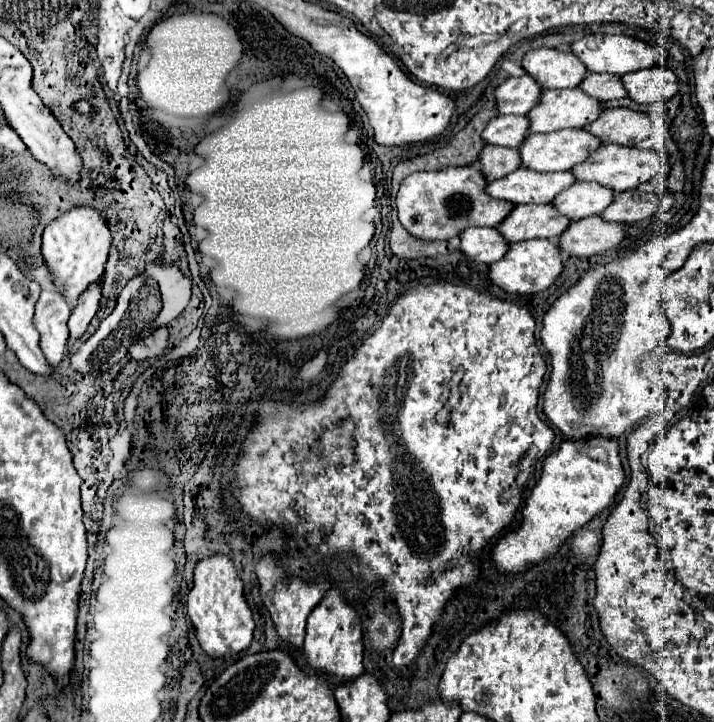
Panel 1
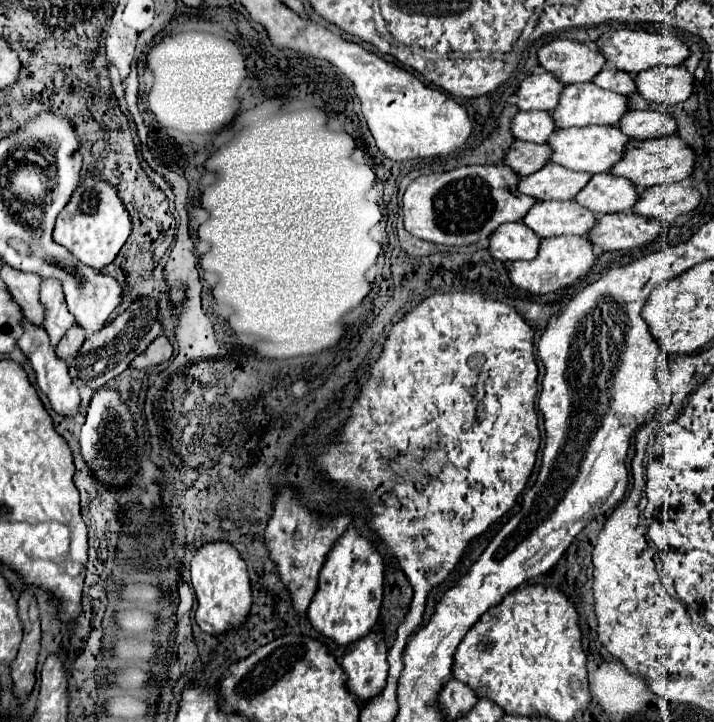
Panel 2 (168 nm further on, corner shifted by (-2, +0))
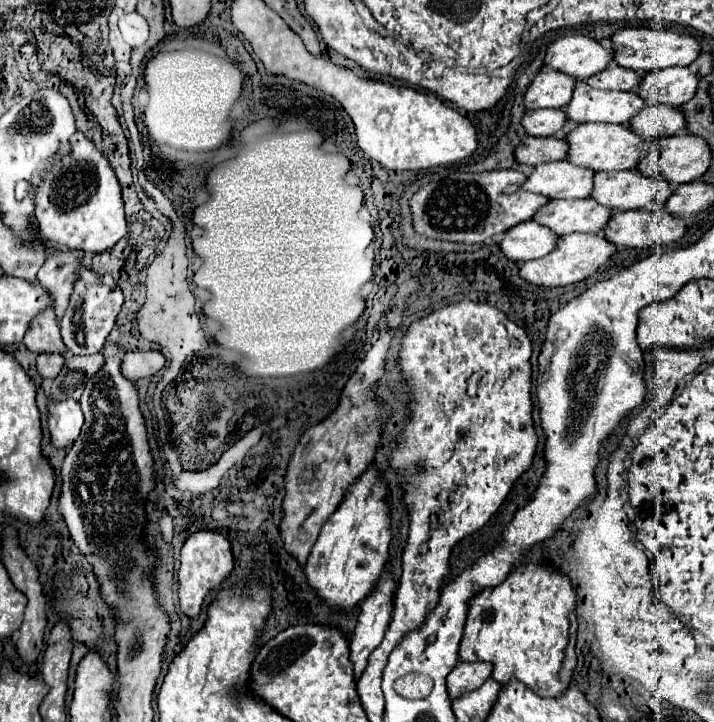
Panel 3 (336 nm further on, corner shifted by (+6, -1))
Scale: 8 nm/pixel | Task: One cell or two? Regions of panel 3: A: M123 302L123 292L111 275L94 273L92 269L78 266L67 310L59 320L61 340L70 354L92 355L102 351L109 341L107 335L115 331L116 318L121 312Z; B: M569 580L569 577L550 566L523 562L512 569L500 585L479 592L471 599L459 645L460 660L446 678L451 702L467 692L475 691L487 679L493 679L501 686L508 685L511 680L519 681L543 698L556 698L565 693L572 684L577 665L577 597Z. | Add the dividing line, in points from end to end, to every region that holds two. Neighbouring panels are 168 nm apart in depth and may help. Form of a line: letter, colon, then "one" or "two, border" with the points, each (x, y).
A: one
B: two, border (459, 660), (465, 662), (487, 662), (491, 666), (490, 678)

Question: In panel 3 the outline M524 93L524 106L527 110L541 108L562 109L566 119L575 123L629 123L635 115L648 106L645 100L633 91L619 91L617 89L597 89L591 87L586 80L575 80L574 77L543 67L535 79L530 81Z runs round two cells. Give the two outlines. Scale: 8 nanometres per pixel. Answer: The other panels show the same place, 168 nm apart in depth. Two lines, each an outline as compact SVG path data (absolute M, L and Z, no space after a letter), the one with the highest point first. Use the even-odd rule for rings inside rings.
M543 67L535 79L530 81L524 93L524 106L527 110L541 108L562 109L571 102L574 77Z
M576 80L571 102L562 110L566 119L575 123L629 123L648 103L633 91L597 89L586 80Z

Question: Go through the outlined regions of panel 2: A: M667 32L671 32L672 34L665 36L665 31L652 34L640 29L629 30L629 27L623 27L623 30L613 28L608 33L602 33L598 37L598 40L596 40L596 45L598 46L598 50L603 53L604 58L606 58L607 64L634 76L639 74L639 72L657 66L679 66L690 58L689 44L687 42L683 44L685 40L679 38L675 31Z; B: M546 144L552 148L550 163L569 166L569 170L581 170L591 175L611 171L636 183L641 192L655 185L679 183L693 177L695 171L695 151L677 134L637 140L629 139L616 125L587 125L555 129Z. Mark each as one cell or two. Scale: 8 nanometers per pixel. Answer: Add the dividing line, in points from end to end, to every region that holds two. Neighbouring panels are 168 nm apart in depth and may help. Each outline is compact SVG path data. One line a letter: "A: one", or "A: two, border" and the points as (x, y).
A: one
B: two, border (629, 139), (625, 144), (623, 157), (611, 170)

